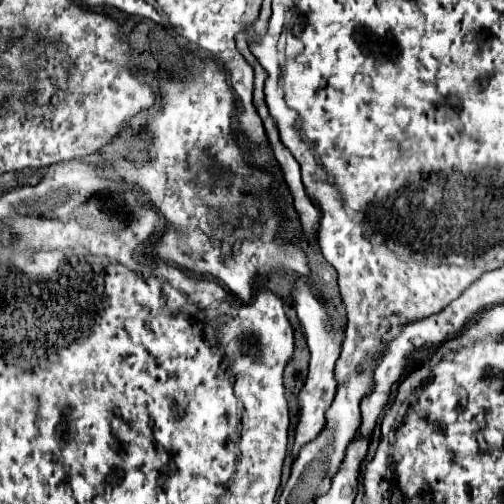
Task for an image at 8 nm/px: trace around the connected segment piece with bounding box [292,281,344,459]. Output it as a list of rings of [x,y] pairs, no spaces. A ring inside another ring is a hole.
[[[298,281],[296,289],[294,289],[294,301],[296,301],[296,313],[298,319],[304,327],[304,335],[306,335],[306,343],[310,349],[310,371],[306,377],[304,387],[298,393],[298,403],[300,403],[300,421],[296,427],[296,437],[294,437],[294,447],[292,447],[292,455],[294,459],[298,457],[300,449],[312,441],[326,425],[326,407],[328,403],[332,403],[334,397],[334,389],[336,389],[336,381],[334,381],[334,363],[340,355],[340,347],[342,347],[342,339],[344,333],[342,331],[334,331],[332,327],[332,317],[324,305],[322,299],[318,299],[318,295],[304,283]]]

